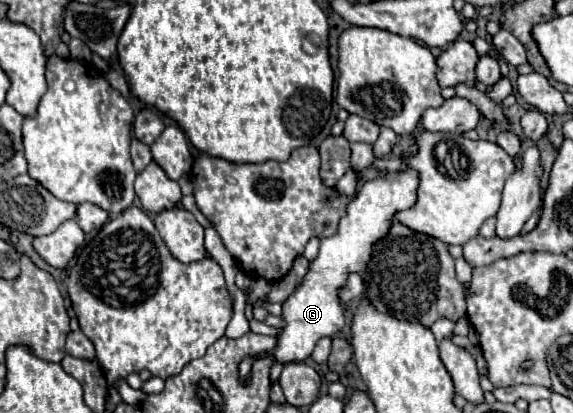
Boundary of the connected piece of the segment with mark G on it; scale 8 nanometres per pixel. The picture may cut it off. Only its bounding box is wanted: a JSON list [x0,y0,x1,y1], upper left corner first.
[277,170,417,362]

